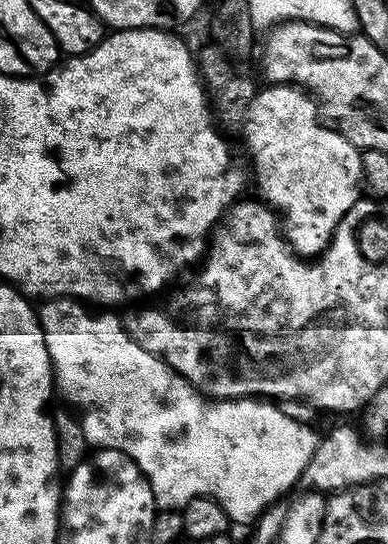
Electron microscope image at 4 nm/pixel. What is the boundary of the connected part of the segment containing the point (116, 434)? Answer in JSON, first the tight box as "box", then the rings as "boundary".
{"box":[39,297,319,524],"boundary":[[[53,297],[50,299],[53,300],[45,308],[40,308],[39,322],[41,328],[45,331],[45,344],[49,350],[49,360],[53,362],[55,383],[59,388],[60,394],[62,391],[74,403],[72,406],[80,412],[79,418],[81,427],[85,430],[85,438],[89,440],[94,448],[116,447],[118,451],[122,451],[125,455],[129,455],[134,459],[151,485],[158,508],[183,509],[193,499],[210,497],[220,504],[234,524],[252,524],[265,512],[266,507],[274,506],[280,500],[277,499],[280,495],[287,494],[293,485],[295,487],[298,484],[303,469],[307,469],[307,465],[311,461],[311,457],[315,453],[319,442],[319,435],[316,435],[308,427],[308,422],[302,421],[294,415],[288,415],[280,406],[276,407],[278,405],[276,402],[270,401],[265,397],[206,398],[184,376],[177,374],[162,356],[149,351],[145,347],[144,342],[137,340],[136,343],[125,332],[125,327],[121,324],[120,317],[113,312],[113,309],[94,309],[88,302],[82,301],[77,297]]]}

